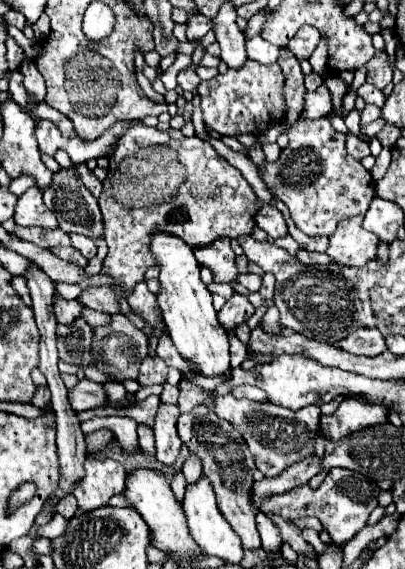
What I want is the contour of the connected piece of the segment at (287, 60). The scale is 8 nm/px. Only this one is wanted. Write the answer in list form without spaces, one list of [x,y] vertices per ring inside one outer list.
[[[288,48],[280,50],[278,64],[284,72],[284,98],[286,98],[286,114],[284,126],[288,132],[288,146],[280,152],[278,160],[264,162],[258,166],[260,178],[264,184],[286,204],[292,222],[308,236],[330,236],[334,234],[338,222],[346,216],[366,214],[372,198],[376,196],[374,180],[370,172],[360,164],[360,160],[352,158],[346,150],[346,136],[336,132],[330,124],[328,116],[318,120],[302,120],[304,110],[304,76],[300,70],[300,62],[290,54]]]

